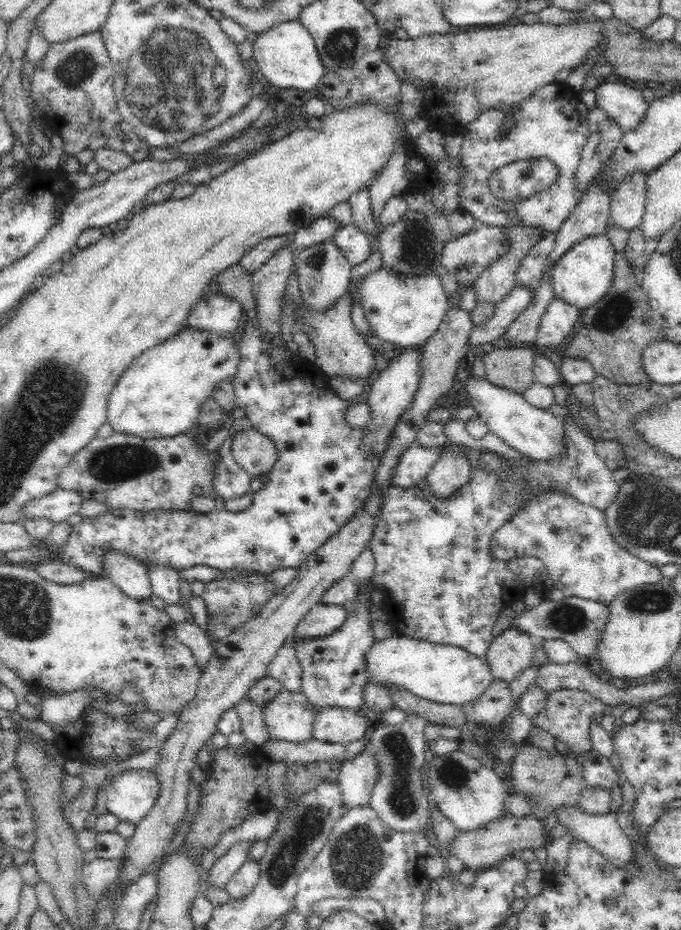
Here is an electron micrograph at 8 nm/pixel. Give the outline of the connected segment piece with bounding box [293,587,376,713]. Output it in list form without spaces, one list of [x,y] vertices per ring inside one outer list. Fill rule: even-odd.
[[[359,587],[357,598],[352,601],[354,612],[350,612],[344,624],[326,638],[298,640],[293,646],[302,666],[301,691],[306,695],[313,711],[320,712],[322,708],[337,706],[358,711],[364,704],[364,684],[368,682],[366,675],[366,652],[376,640],[371,631],[372,614],[369,606],[372,604],[372,594],[362,593]]]

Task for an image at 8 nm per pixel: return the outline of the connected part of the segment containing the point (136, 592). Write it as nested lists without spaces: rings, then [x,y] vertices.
[[[109,551],[104,557],[103,570],[113,584],[134,600],[150,600],[152,584],[147,568],[132,556]]]

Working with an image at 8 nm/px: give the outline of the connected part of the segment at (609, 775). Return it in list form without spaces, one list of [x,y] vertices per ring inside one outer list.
[[[593,748],[582,754],[583,760],[583,775],[588,786],[598,789],[612,789],[619,786],[619,772],[615,770],[608,757],[603,757],[598,754]]]

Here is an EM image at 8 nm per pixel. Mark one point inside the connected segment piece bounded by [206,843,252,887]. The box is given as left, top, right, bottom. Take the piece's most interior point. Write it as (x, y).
(226, 866)

